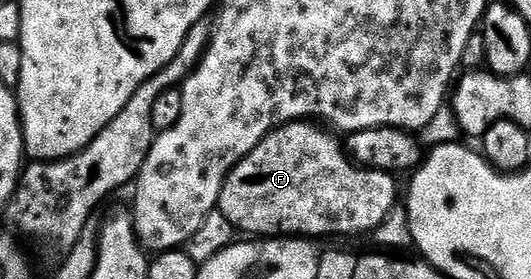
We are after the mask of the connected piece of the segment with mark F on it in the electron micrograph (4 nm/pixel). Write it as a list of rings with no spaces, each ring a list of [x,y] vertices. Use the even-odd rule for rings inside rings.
[[[316,122],[283,124],[281,128],[273,128],[267,138],[251,154],[239,160],[222,186],[222,194],[220,195],[220,203],[218,205],[218,211],[232,223],[233,229],[240,231],[241,228],[242,231],[248,232],[244,234],[252,238],[336,238],[332,236],[360,236],[363,232],[368,232],[368,234],[375,233],[377,226],[392,213],[393,208],[397,207],[397,177],[390,172],[379,172],[373,168],[361,168],[360,165],[353,164],[345,145],[341,141],[339,144],[335,140],[337,137],[331,131],[328,131],[328,133],[323,132],[323,130],[328,131]]]

